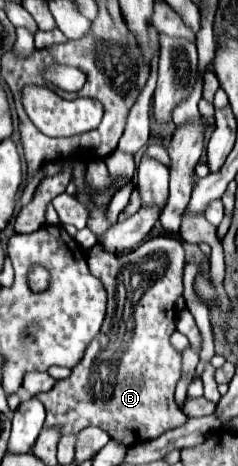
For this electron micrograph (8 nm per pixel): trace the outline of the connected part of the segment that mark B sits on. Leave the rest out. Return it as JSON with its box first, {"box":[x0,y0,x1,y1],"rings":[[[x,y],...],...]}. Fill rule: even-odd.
{"box":[35,236,187,448],"rings":[[[159,236],[159,238],[147,240],[137,250],[119,254],[119,256],[107,254],[99,244],[95,244],[91,250],[87,250],[87,264],[91,274],[103,282],[109,298],[103,330],[91,342],[91,348],[85,350],[83,360],[71,370],[71,376],[55,382],[55,386],[49,392],[37,394],[35,398],[39,398],[39,402],[43,402],[47,410],[45,428],[57,428],[61,436],[67,436],[67,434],[77,434],[87,426],[99,426],[111,436],[113,442],[129,448],[137,442],[159,438],[167,430],[179,428],[187,422],[187,416],[175,404],[175,386],[183,376],[181,352],[175,350],[169,342],[171,334],[175,332],[175,300],[183,294],[185,252],[179,240]],[[111,330],[115,332],[119,330],[117,338],[113,338],[113,342],[119,342],[119,346],[111,348],[111,350],[119,350],[119,354],[115,354],[117,358],[113,358],[111,352],[103,352],[103,348],[107,346],[107,334]]]}

